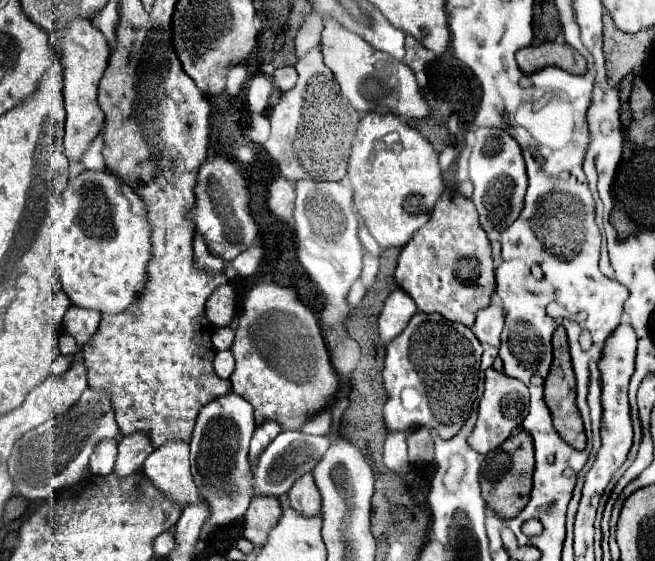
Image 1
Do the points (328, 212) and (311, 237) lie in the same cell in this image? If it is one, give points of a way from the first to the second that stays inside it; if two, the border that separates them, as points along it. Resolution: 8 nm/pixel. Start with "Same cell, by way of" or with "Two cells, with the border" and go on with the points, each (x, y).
Same cell, by way of (324, 228)

